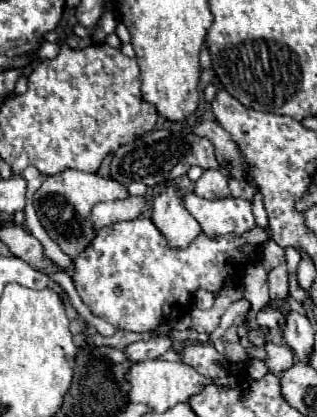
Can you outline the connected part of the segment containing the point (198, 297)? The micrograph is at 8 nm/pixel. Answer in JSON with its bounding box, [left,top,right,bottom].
[195,289,213,309]

